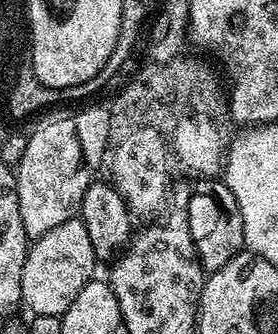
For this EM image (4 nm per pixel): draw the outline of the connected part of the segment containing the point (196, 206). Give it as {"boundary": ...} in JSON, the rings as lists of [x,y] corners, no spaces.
{"boundary":[[[200,179],[192,189],[192,198],[188,201],[188,222],[192,242],[196,244],[196,255],[200,266],[208,273],[217,273],[234,255],[245,248],[242,211],[230,191],[220,179]]]}

